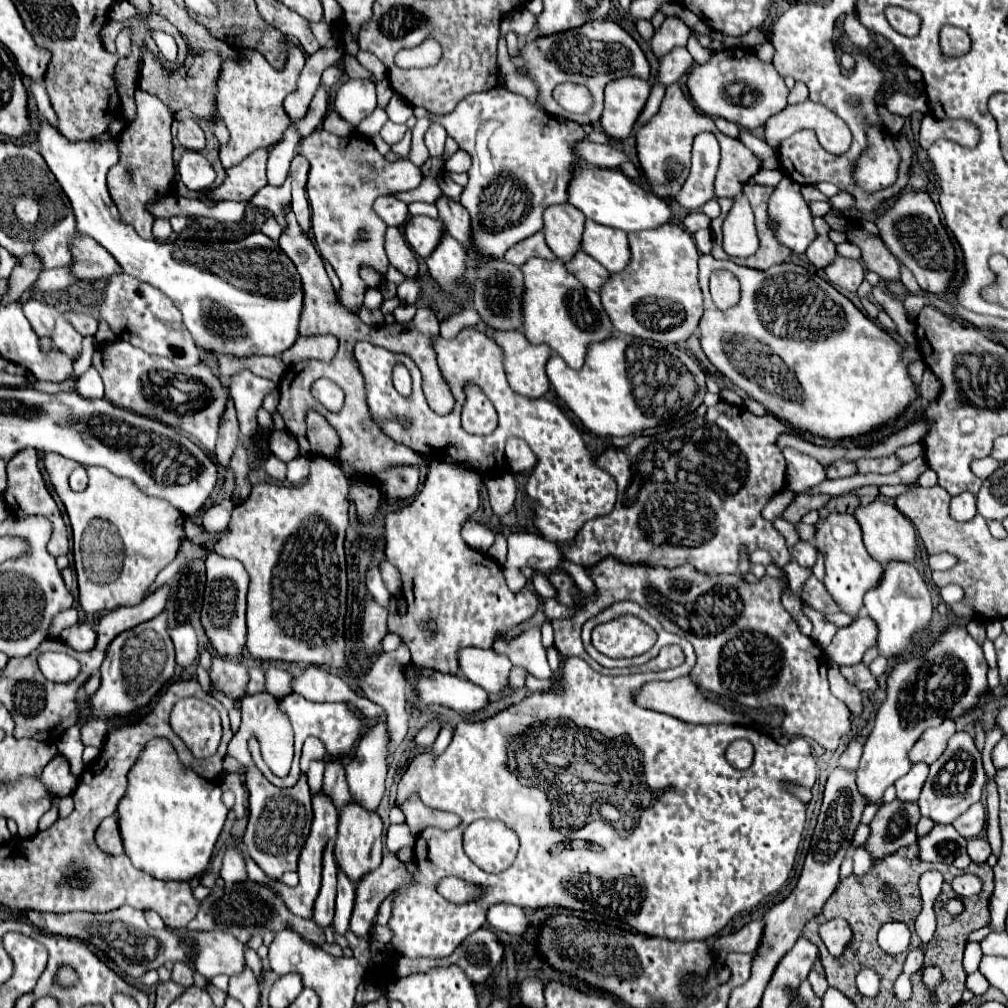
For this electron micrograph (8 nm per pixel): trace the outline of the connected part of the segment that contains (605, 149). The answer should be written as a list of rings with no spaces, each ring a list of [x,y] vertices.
[[[581,139],[575,143],[575,153],[579,159],[603,167],[603,169],[619,169],[623,161],[627,161],[627,155],[619,149],[615,149],[609,143],[593,143],[589,139]]]

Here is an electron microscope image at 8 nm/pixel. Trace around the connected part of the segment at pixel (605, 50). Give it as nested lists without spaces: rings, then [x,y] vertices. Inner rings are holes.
[[[591,21],[583,27],[577,27],[575,31],[563,31],[563,35],[551,35],[547,39],[535,39],[527,43],[521,51],[523,63],[529,71],[529,75],[539,83],[541,91],[541,105],[551,115],[563,115],[569,117],[575,123],[595,123],[599,119],[599,111],[603,109],[603,89],[607,83],[621,79],[621,77],[639,77],[649,79],[649,63],[637,45],[637,41],[617,23],[613,21]],[[561,83],[579,83],[585,85],[593,95],[593,105],[587,113],[577,115],[565,111],[555,99],[553,89]]]

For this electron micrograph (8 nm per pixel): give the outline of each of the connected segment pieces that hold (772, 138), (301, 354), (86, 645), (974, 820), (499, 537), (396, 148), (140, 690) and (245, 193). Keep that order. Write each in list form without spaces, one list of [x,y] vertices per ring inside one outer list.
[[[809,99],[803,101],[803,103],[797,103],[797,105],[789,105],[779,115],[773,115],[765,125],[765,139],[775,149],[781,139],[785,139],[785,137],[789,137],[789,135],[793,135],[795,131],[801,131],[801,129],[815,129],[819,133],[819,143],[835,155],[841,155],[851,147],[853,137],[851,137],[847,123],[843,119],[839,119],[835,113],[831,113],[829,109],[825,109],[823,105],[815,105]]]
[[[311,335],[299,337],[291,349],[287,349],[281,359],[291,365],[303,359],[315,359],[321,363],[331,363],[337,353],[337,337],[335,335]]]
[[[77,623],[61,633],[61,641],[67,647],[81,651],[81,653],[95,647],[95,637],[97,637],[97,633],[93,631],[93,627],[89,623]]]
[[[983,803],[971,805],[971,807],[953,823],[953,827],[955,827],[965,839],[975,839],[975,837],[979,837],[979,833],[985,831],[985,825],[987,825],[987,815],[985,815]]]
[[[495,533],[495,543],[491,545],[491,549],[487,551],[499,565],[505,563],[507,559],[507,539],[503,533]]]
[[[409,129],[401,141],[391,146],[391,151],[399,155],[402,159],[408,159],[408,154],[411,146],[411,138],[412,131]]]
[[[163,611],[157,617],[123,631],[113,639],[107,649],[103,667],[100,667],[101,687],[95,695],[88,697],[87,705],[99,719],[127,719],[134,715],[135,709],[143,709],[151,703],[159,689],[171,679],[173,671],[175,653],[167,631],[167,611]]]
[[[257,149],[239,165],[227,169],[227,177],[223,185],[205,193],[205,197],[213,203],[217,201],[247,201],[259,187],[267,185],[265,177],[265,163],[267,163],[267,149]]]

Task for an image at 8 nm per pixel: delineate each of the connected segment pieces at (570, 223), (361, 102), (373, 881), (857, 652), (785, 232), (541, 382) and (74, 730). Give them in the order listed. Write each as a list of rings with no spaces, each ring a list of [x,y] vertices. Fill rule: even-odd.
[[[569,203],[551,205],[543,213],[543,231],[547,245],[561,261],[569,261],[579,251],[579,239],[583,233],[585,215],[575,211]]]
[[[369,79],[345,81],[335,97],[335,111],[353,127],[357,127],[377,107],[375,85]]]
[[[385,853],[381,865],[375,871],[363,875],[363,881],[357,883],[357,899],[351,917],[351,931],[355,931],[355,935],[369,935],[379,905],[395,887],[399,887],[399,883],[403,883],[403,879],[407,879],[407,869],[393,853]]]
[[[859,617],[849,627],[837,631],[831,645],[825,649],[825,655],[837,665],[861,663],[865,651],[877,645],[877,635],[879,629],[875,621],[869,617]]]
[[[783,177],[769,199],[769,227],[775,239],[793,253],[805,253],[815,237],[813,215],[801,195],[801,185]]]
[[[495,331],[493,339],[503,349],[511,389],[519,395],[543,397],[549,389],[545,363],[551,357],[551,349],[547,345],[527,343],[521,331]]]
[[[80,724],[71,726],[56,743],[59,753],[69,759],[73,777],[79,777],[85,769],[85,763],[81,757],[83,755],[83,743],[81,743],[80,726]]]

